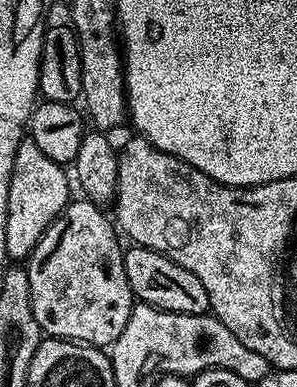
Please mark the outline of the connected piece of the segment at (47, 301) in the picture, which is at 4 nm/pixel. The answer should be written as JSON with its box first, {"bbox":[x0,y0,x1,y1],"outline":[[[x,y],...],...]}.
{"bbox":[25,197,136,349],"outline":[[[85,197],[67,203],[56,221],[48,225],[44,237],[40,237],[25,268],[32,289],[32,313],[36,313],[36,321],[43,332],[56,339],[71,339],[74,343],[88,343],[91,347],[106,349],[116,337],[120,337],[120,333],[124,333],[124,325],[128,325],[136,300],[124,273],[124,247],[118,244],[119,232],[107,212],[105,215],[102,211],[105,210],[99,204],[91,203]]]}

